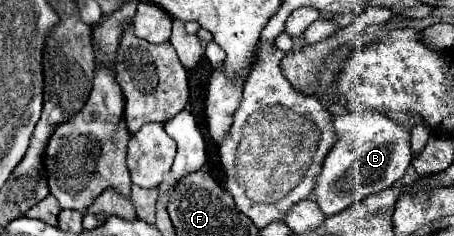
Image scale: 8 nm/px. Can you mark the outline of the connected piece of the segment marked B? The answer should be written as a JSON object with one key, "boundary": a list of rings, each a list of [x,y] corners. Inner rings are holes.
{"boundary":[[[357,112],[333,118],[333,128],[339,136],[323,162],[313,198],[325,216],[339,214],[343,208],[391,188],[413,160],[411,130],[383,112]]]}

